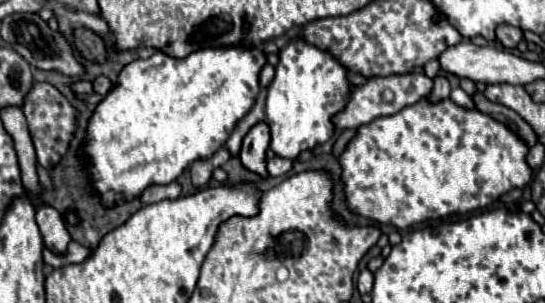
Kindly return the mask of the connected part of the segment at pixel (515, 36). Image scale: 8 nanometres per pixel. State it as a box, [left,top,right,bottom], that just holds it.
[497,25,523,49]

